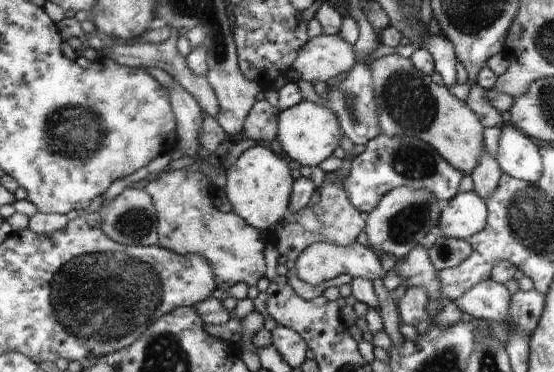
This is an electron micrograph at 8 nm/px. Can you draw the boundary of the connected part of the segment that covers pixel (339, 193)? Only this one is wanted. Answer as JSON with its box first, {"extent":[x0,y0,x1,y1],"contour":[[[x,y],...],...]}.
{"extent":[270,180,367,300],"contour":[[[324,180],[320,185],[319,202],[315,206],[307,206],[299,212],[289,213],[287,216],[289,222],[279,222],[270,231],[270,239],[277,244],[279,254],[287,258],[285,266],[287,267],[287,280],[291,288],[297,296],[303,297],[305,300],[313,300],[321,296],[325,292],[325,288],[317,288],[317,286],[305,286],[298,276],[297,263],[299,256],[313,243],[329,243],[337,246],[351,246],[355,244],[357,236],[363,232],[365,228],[365,218],[367,214],[363,214],[352,204],[351,198],[348,196],[347,190],[344,188],[343,180],[341,182],[327,182]]]}

